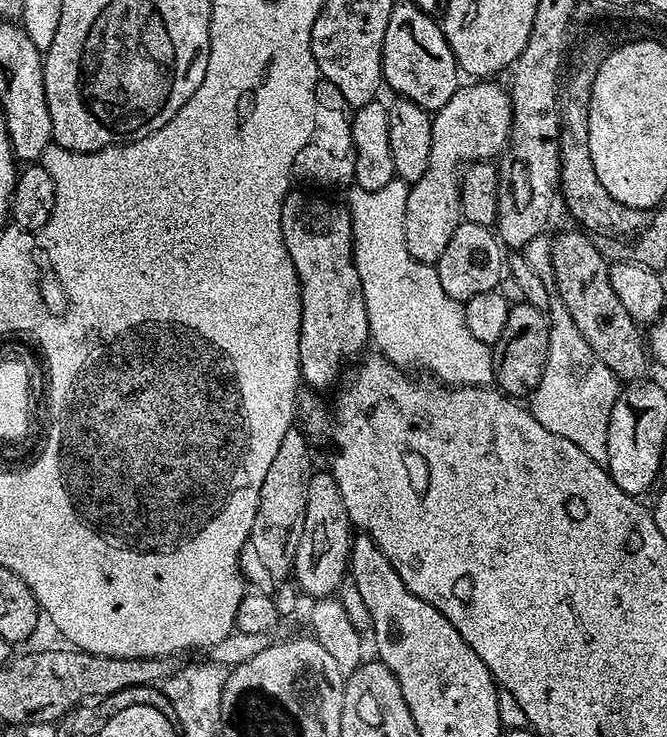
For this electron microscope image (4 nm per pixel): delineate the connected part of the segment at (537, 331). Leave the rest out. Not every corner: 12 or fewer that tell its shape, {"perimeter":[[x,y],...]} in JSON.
{"perimeter":[[509,307],[492,348],[493,381],[527,397],[552,343],[543,309]]}

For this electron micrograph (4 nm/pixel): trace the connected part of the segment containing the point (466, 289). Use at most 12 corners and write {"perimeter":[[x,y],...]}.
{"perimeter":[[461,222],[434,267],[463,302],[495,292],[506,252],[492,228]]}

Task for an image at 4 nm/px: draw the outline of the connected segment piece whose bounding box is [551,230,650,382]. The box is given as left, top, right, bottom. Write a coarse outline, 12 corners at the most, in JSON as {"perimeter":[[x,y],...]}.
{"perimeter":[[587,231],[551,237],[554,292],[621,381],[649,375],[641,325]]}

